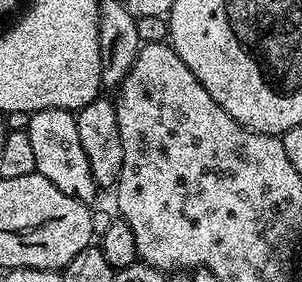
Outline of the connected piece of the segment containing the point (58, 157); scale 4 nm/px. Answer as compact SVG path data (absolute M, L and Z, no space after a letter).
M44 109L30 114L28 135L31 147L34 148L36 173L43 175L63 195L71 195L71 199L79 199L93 203L99 194L99 186L95 183L95 175L91 175L91 167L87 163L87 155L83 152L83 143L79 140L77 118L67 109Z

